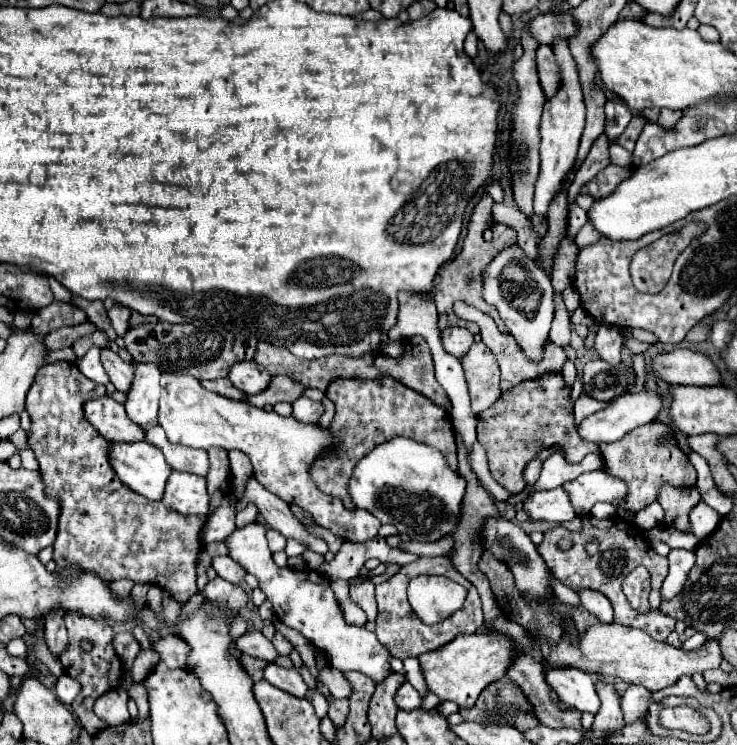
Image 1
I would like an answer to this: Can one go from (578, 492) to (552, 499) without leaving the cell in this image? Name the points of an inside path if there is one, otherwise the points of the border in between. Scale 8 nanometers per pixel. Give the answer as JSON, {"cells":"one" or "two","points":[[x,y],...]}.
{"cells":"two","points":[[561,487],[569,495],[570,507],[573,507],[573,510],[575,511],[576,515]]}

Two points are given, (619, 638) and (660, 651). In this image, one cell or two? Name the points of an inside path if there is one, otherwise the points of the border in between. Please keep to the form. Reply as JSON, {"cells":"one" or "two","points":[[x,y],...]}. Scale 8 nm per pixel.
{"cells":"one","points":[[639,644]]}

